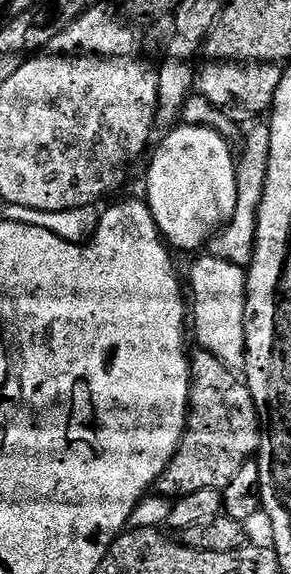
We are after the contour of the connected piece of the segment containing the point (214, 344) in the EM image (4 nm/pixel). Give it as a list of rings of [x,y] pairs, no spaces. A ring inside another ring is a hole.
[[[210,254],[200,255],[189,270],[187,286],[193,296],[193,316],[195,318],[195,336],[198,347],[217,356],[230,370],[242,371],[246,367],[246,352],[244,340],[244,310],[247,299],[247,273],[244,267]]]

